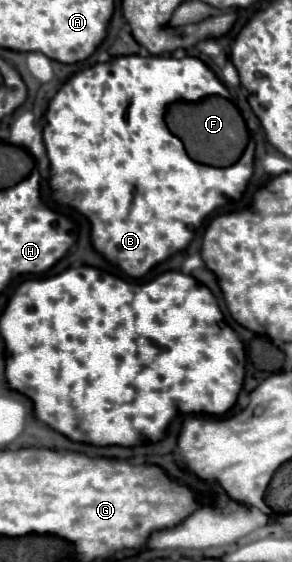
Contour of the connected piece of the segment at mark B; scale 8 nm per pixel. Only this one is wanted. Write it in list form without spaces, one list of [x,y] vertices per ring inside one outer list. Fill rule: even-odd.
[[[150,55],[146,58],[142,56],[116,56],[110,62],[104,64],[94,64],[90,68],[86,68],[84,72],[76,74],[72,80],[68,80],[56,94],[54,98],[48,102],[48,124],[42,130],[42,138],[44,138],[44,146],[46,146],[46,154],[50,160],[50,188],[52,188],[52,196],[56,202],[78,210],[88,222],[90,222],[90,240],[96,252],[100,252],[110,264],[118,266],[120,270],[124,270],[130,278],[141,278],[158,262],[166,260],[168,256],[172,256],[178,250],[184,250],[194,231],[199,228],[206,216],[216,210],[218,206],[224,206],[228,200],[236,200],[242,196],[252,172],[248,172],[248,156],[244,156],[244,160],[240,160],[240,164],[232,164],[232,168],[204,168],[204,164],[192,164],[192,160],[188,160],[188,156],[184,156],[184,146],[180,144],[180,140],[176,140],[176,136],[170,134],[170,131],[165,123],[164,115],[166,106],[177,101],[198,101],[209,95],[230,96],[230,92],[226,90],[226,86],[216,78],[214,72],[210,72],[210,68],[192,56],[176,59],[173,57],[162,57]],[[140,200],[144,200],[144,204],[152,204],[152,218],[144,218],[140,214]]]

